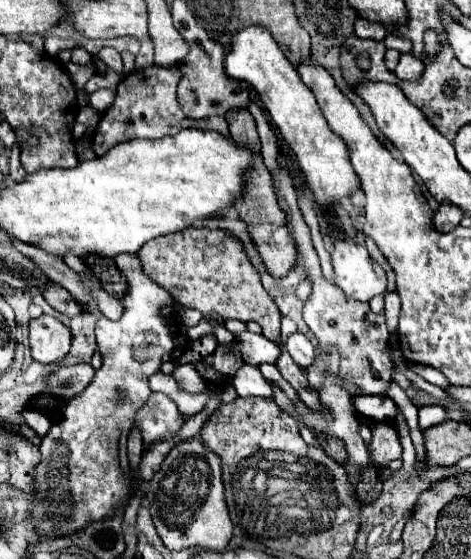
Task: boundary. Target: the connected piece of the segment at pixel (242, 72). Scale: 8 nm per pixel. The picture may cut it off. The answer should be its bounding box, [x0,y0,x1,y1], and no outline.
[225,25,361,213]

